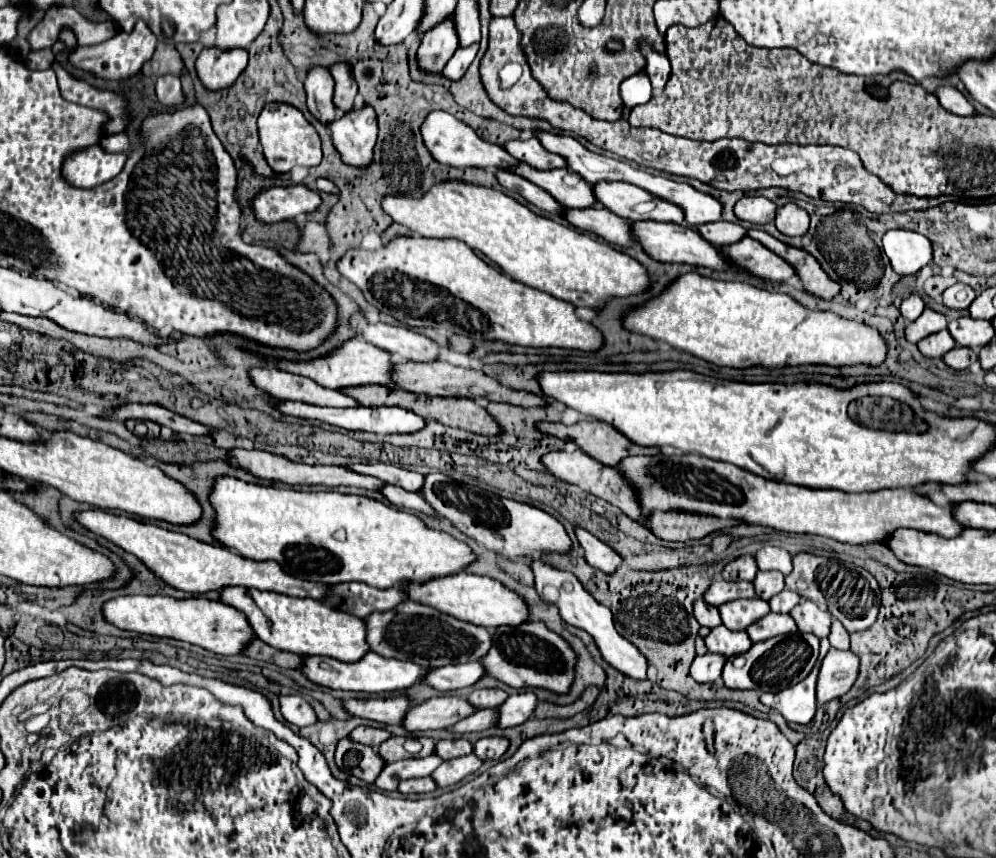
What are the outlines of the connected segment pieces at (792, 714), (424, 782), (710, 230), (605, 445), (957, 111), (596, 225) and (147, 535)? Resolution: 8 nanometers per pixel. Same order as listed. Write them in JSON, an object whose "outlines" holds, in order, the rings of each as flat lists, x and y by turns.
{"outlines":[[[814,667,814,671,794,687,788,687,780,693,762,693,760,701,780,711,786,721,806,725,816,713,816,675,818,667]],[[430,777,408,779,408,781,400,783,398,791,400,791,402,795,408,795,408,793,432,793,432,791,436,791,436,783,434,783]],[[714,221,714,223,704,223,694,227,708,243,716,245,716,247,724,247,730,243,736,243,738,239,742,239,746,235,746,231,736,225,736,223,728,223,728,221]],[[578,421,574,425,564,423,540,423,540,431,556,435,564,441,576,441,584,453,596,461,616,467,628,455,658,455,658,447,642,447,624,437,618,429,602,421]],[[938,87,936,89,938,93,938,99,940,99,940,103,942,103,942,107,944,109,948,109,950,113,954,113,954,115,966,115,966,117,970,117,970,115,976,115,976,109,968,103,968,99,958,91,958,89,954,89,954,87]],[[594,205,594,207,584,207,584,209,570,209,562,207,560,213,570,225,574,225,580,231,590,231,608,243,616,245,636,245,632,241,632,235,628,233,628,221,620,219,618,215,612,215,606,207]],[[102,509,82,511,76,515,76,519,92,533,106,537,108,541,112,541,118,547,126,549,128,553,136,555,140,561,146,563,148,569,152,569,168,585,188,591,188,593,222,591,224,587,238,585,238,587,260,589,260,591,276,591,282,595,292,595,292,597,302,597,302,599,310,597,316,601,324,601,328,597,330,585,292,577,286,571,282,571,282,567,276,561,252,561,252,559,246,559,230,549,220,547,220,545,202,543,202,541,196,541,188,535,168,531,158,525,142,523,142,521,136,521,126,515,112,515]]]}

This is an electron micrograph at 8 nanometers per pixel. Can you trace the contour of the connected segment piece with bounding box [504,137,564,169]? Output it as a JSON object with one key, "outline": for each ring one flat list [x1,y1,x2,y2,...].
{"outline":[[530,137,530,139,514,139,504,143,504,149,518,161,528,163,536,169,558,169,564,167,564,159,560,159,560,155,552,155,550,151,546,151,540,143,540,139]]}

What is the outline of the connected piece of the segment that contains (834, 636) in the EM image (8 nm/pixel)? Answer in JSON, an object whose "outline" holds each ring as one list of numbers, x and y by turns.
{"outline":[[834,619,834,621,832,621,832,629,830,629,828,639,830,639,830,645,832,645,834,649,842,649,842,651,850,649,848,631,844,629,844,625,842,625,838,619]]}

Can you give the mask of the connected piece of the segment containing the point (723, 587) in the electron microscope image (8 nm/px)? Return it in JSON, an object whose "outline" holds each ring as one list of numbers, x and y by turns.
{"outline":[[718,579,704,593,704,601,712,603,716,607,722,605,722,603,728,603,732,599,740,599,740,597,756,597,754,585,750,581,724,581,724,579]]}

